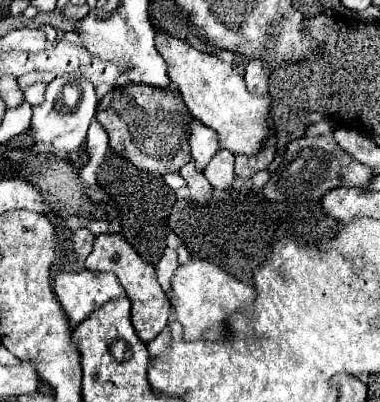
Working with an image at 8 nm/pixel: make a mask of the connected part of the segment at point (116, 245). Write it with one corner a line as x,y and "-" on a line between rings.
103,233
97,235
93,251
89,253
89,257
85,259
85,267
89,271
115,271
115,275
119,277
121,285
127,291
127,297
131,301
131,315
133,315
133,327
139,335
139,339
143,339
145,343
153,341
167,325
169,319
169,299
165,295
165,291
161,289
157,275
155,275
155,267
145,263
137,251
123,239
123,235
119,233

